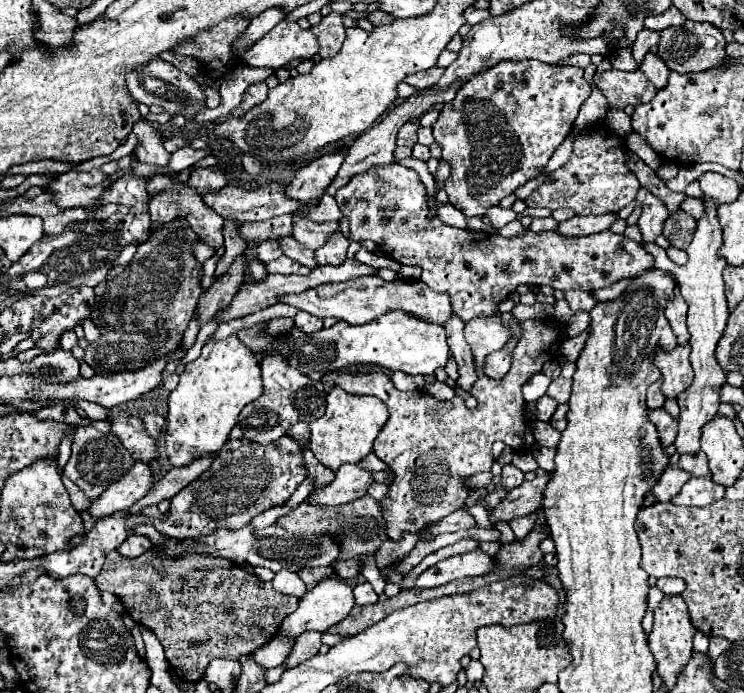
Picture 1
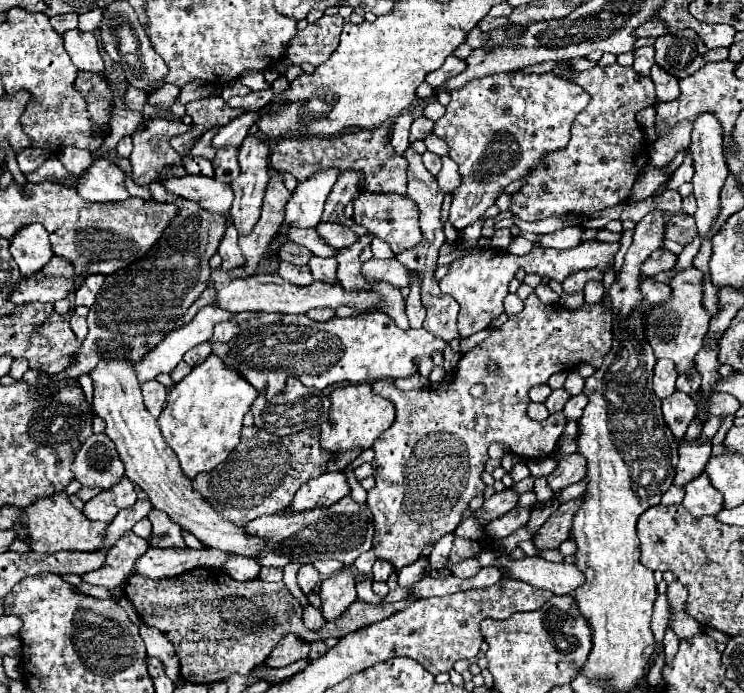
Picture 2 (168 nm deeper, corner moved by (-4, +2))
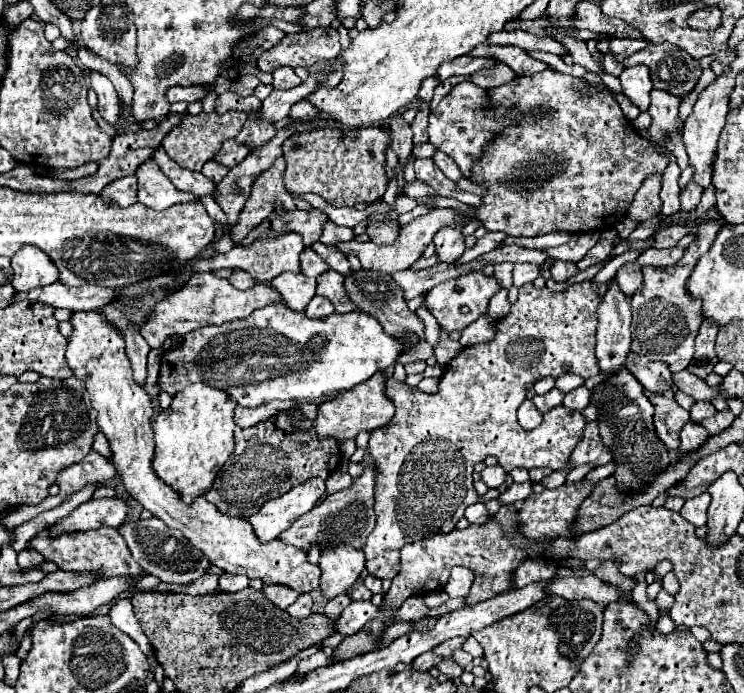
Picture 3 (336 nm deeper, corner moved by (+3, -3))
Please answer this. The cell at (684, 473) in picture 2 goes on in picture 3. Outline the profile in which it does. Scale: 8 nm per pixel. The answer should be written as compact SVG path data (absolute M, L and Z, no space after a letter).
M688 420L688 424L684 426L684 430L680 432L682 446L680 446L678 454L686 454L686 452L696 450L696 446L704 444L704 442L708 440L708 436L710 436L710 434L708 434L708 430L706 430L702 424L698 424L698 422L694 422L694 420Z

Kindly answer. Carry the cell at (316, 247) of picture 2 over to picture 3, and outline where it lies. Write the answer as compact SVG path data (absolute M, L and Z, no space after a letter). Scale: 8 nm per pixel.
M316 242L312 248L316 248L316 254L320 254L320 256L328 262L328 266L330 266L332 270L336 270L336 272L340 272L340 274L344 274L344 276L354 274L354 270L352 270L348 258L346 258L336 246L324 246L324 244Z

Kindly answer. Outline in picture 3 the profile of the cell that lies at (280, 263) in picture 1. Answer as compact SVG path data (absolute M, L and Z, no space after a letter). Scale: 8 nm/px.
M280 274L280 278L270 282L270 288L280 294L288 308L302 312L316 296L316 278L308 278L304 274Z

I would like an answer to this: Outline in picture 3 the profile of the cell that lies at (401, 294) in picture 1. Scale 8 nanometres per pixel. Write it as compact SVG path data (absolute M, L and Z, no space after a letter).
M210 272L194 274L180 290L172 292L168 298L164 298L154 306L154 310L146 316L146 322L142 326L142 336L150 344L150 348L162 348L168 336L184 336L200 326L224 324L238 318L246 318L254 310L264 308L272 302L280 304L280 298L272 294L268 284L256 284L248 290L236 290L232 284L228 284L228 280L218 278Z

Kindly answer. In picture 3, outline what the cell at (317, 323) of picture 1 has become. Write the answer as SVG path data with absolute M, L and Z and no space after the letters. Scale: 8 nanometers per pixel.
M314 296L312 302L310 302L308 308L306 308L306 314L308 314L310 318L326 318L326 316L332 314L332 312L334 312L334 306L332 306L332 302L330 302L328 298L324 298L324 296Z

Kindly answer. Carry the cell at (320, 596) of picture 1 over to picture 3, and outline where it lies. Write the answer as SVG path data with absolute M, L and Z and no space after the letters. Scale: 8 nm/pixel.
M348 544L340 546L326 546L318 560L322 570L320 590L326 598L334 598L342 592L348 592L364 570L366 556L364 550L356 550Z

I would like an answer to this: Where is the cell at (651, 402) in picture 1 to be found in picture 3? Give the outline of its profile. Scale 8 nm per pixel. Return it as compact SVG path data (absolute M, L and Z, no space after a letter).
M630 352L626 358L626 368L650 392L664 392L672 386L672 372L668 370L668 366L664 366L664 362L654 362Z

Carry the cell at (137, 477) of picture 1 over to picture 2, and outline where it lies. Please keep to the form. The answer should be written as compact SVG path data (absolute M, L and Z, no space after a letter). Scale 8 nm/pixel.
M123 477L111 489L101 491L97 497L87 501L83 507L83 515L93 521L107 523L107 521L111 521L111 517L115 517L115 513L119 513L119 509L131 507L135 501L137 501L135 485L127 477Z

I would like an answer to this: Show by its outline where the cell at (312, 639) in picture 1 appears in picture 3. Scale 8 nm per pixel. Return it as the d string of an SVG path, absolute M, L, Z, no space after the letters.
M300 594L296 598L294 604L290 604L286 608L286 612L292 616L292 618L298 618L298 620L304 620L312 614L312 596L310 594Z

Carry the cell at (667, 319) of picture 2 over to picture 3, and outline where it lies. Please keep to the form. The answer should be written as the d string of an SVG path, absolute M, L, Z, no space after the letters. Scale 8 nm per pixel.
M708 218L698 226L698 236L696 242L692 242L686 248L686 254L682 256L680 262L674 266L644 266L644 284L642 288L632 296L632 352L644 354L646 358L666 362L670 372L680 372L684 370L692 356L694 356L694 338L700 330L702 318L700 318L700 306L698 302L692 302L688 294L684 294L686 280L690 278L696 262L700 260L702 254L708 252L712 246L716 234L720 232L720 222L708 222Z

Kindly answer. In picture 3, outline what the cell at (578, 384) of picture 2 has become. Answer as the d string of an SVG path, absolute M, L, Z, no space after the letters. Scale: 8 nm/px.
M564 374L564 376L556 378L556 388L562 390L562 392L574 390L576 386L582 386L582 384L584 384L584 378L582 376L576 376L576 374Z

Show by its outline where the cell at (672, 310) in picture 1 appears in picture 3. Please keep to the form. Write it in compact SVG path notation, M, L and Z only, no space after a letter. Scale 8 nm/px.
M628 262L628 264L620 266L616 270L614 278L616 278L616 284L620 286L620 290L628 296L632 296L642 286L642 274L640 274L640 266L636 262Z

